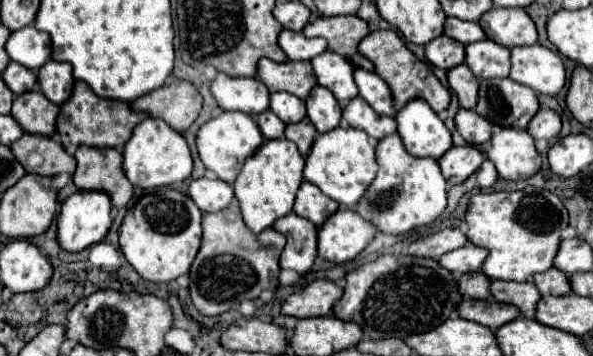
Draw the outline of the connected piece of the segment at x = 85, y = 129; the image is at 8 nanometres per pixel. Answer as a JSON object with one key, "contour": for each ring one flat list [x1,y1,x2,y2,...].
{"contour":[[76,82,72,96,60,106,60,114,56,120,56,132,60,134,62,146,94,146,94,148,120,148,130,140,134,126,148,117,146,112,132,112,126,102,116,102,116,100,104,100,92,92,92,88,84,82]]}

